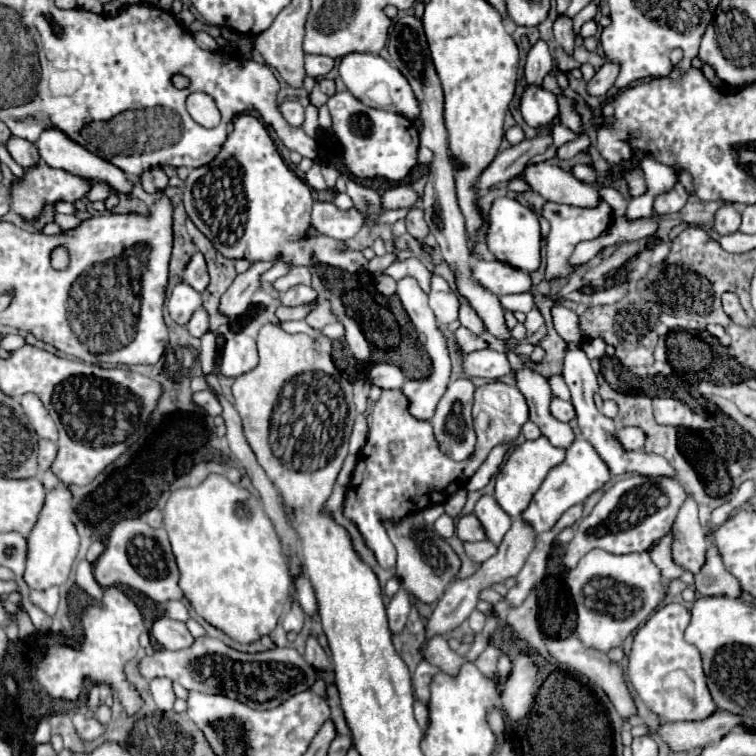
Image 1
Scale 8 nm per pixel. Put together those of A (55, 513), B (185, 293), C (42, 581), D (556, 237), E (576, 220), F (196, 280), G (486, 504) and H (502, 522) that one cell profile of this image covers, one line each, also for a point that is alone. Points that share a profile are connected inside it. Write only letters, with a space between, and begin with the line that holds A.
A C
B
D E
F
G H

